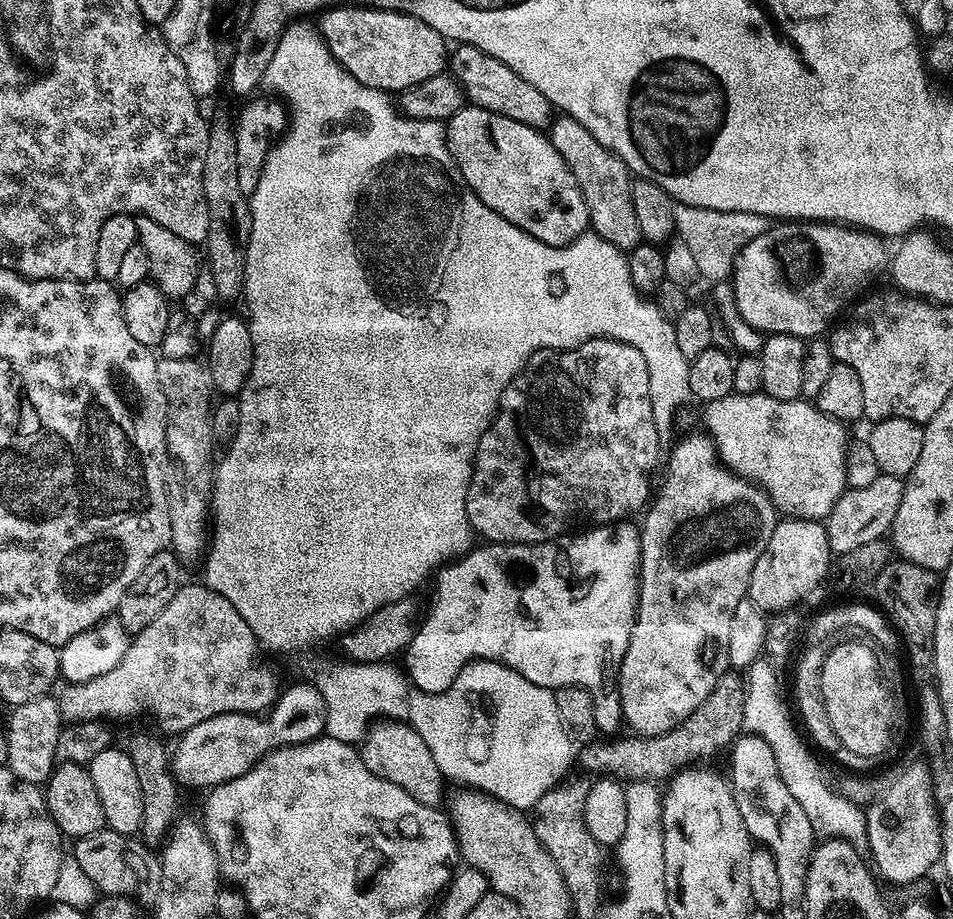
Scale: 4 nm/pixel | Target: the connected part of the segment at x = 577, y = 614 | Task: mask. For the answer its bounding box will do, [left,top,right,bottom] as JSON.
[403,526,638,692]

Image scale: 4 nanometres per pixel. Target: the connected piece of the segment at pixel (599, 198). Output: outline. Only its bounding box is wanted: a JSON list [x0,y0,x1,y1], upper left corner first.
[546,114,642,250]

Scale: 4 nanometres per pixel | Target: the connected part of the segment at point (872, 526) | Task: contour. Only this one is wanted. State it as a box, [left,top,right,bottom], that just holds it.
[826,475,905,554]

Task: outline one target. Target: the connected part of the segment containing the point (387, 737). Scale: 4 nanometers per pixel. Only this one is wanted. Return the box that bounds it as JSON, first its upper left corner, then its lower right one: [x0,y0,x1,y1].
[358,719,446,808]

